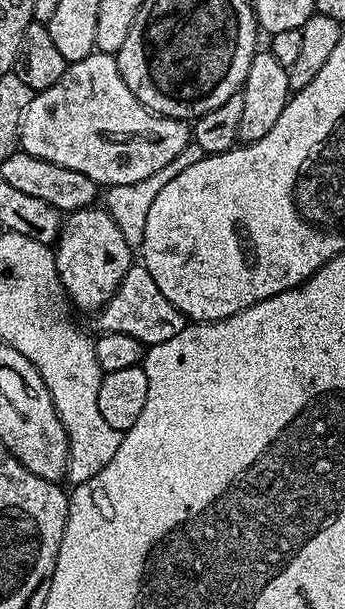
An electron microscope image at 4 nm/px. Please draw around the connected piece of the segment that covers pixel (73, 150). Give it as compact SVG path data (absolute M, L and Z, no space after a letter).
M96 51L90 53L85 59L70 62L67 70L61 75L61 79L57 79L57 83L53 83L53 87L40 89L32 96L29 107L23 113L23 122L19 128L18 148L37 159L57 163L57 167L69 167L73 171L81 171L81 175L89 175L89 179L93 179L96 185L100 187L110 187L121 183L138 183L140 179L149 179L149 175L161 171L161 167L165 167L165 163L173 163L173 159L177 159L177 155L181 155L181 151L185 151L185 147L192 144L192 141L193 129L188 122L179 121L176 117L163 117L151 109L145 108L137 99L137 95L133 95L133 91L129 91L129 87L119 70L118 60L112 54Z

